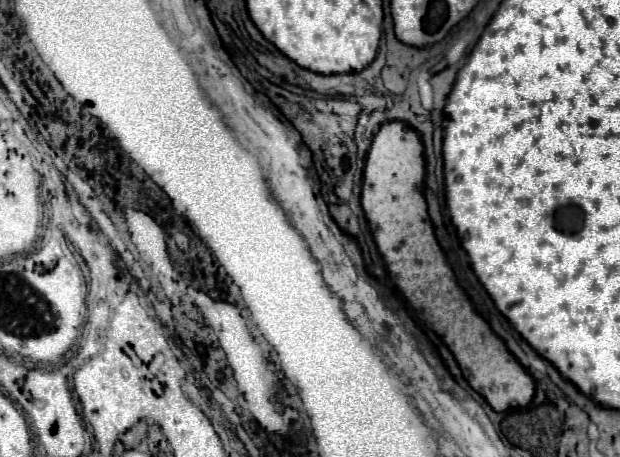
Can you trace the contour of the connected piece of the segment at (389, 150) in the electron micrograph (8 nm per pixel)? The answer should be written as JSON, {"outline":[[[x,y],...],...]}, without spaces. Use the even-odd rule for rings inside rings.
{"outline":[[[402,121],[384,123],[380,127],[380,131],[374,135],[368,157],[366,157],[364,181],[362,181],[362,199],[360,199],[362,209],[366,213],[366,219],[370,223],[370,229],[372,229],[374,241],[376,241],[376,245],[380,245],[380,253],[386,259],[388,269],[400,269],[400,273],[396,275],[396,285],[402,291],[402,295],[408,299],[408,303],[416,311],[422,311],[428,315],[428,323],[430,323],[432,331],[438,335],[444,335],[444,343],[452,351],[458,365],[468,369],[468,373],[464,375],[468,385],[474,391],[478,391],[494,411],[506,411],[510,407],[524,407],[534,397],[532,377],[514,359],[514,355],[508,353],[508,349],[492,333],[488,323],[480,315],[476,315],[474,309],[470,309],[470,305],[468,305],[470,301],[464,295],[460,295],[462,291],[452,289],[452,287],[460,287],[460,285],[456,283],[452,269],[444,261],[444,253],[440,253],[440,245],[434,237],[434,227],[432,227],[432,221],[430,221],[426,205],[424,205],[422,189],[418,185],[418,175],[424,175],[422,151],[424,149],[422,149],[420,137],[408,123],[402,123]]]}

